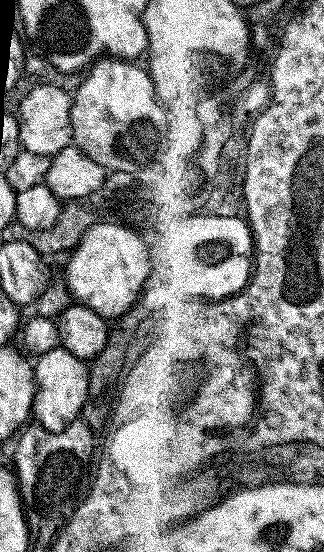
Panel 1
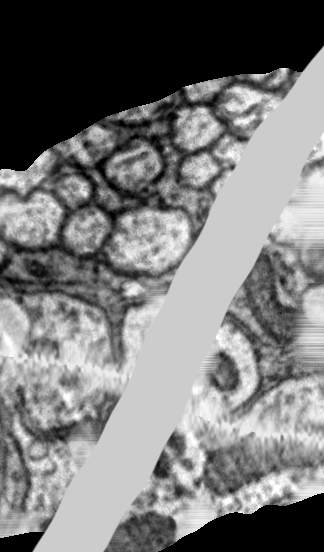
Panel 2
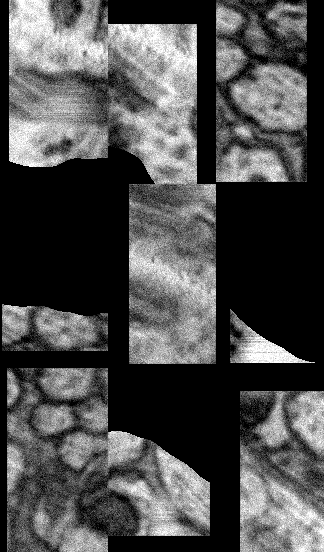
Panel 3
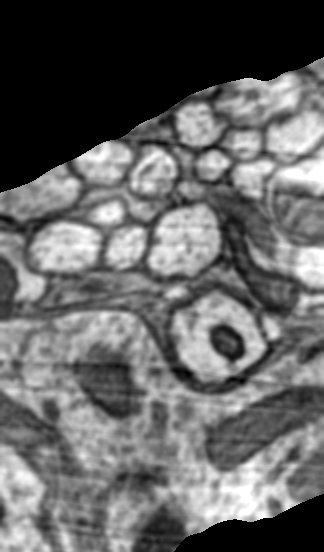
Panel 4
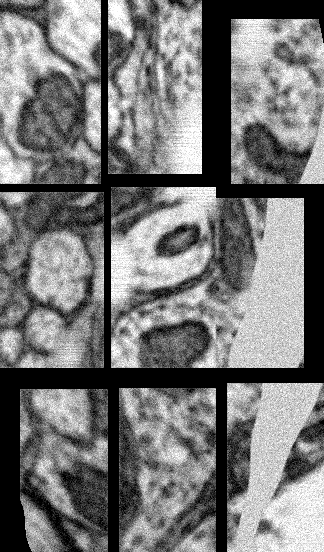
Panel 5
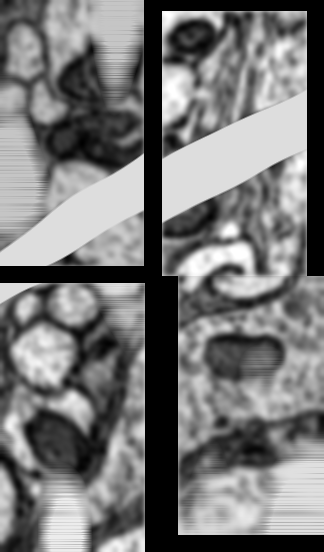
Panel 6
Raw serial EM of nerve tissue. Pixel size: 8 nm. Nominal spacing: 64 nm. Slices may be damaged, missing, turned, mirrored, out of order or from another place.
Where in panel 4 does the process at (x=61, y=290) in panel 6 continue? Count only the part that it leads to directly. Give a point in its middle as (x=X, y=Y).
(x=127, y=246)

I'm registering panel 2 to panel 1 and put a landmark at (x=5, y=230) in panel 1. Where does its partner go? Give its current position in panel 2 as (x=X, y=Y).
(x=170, y=147)

